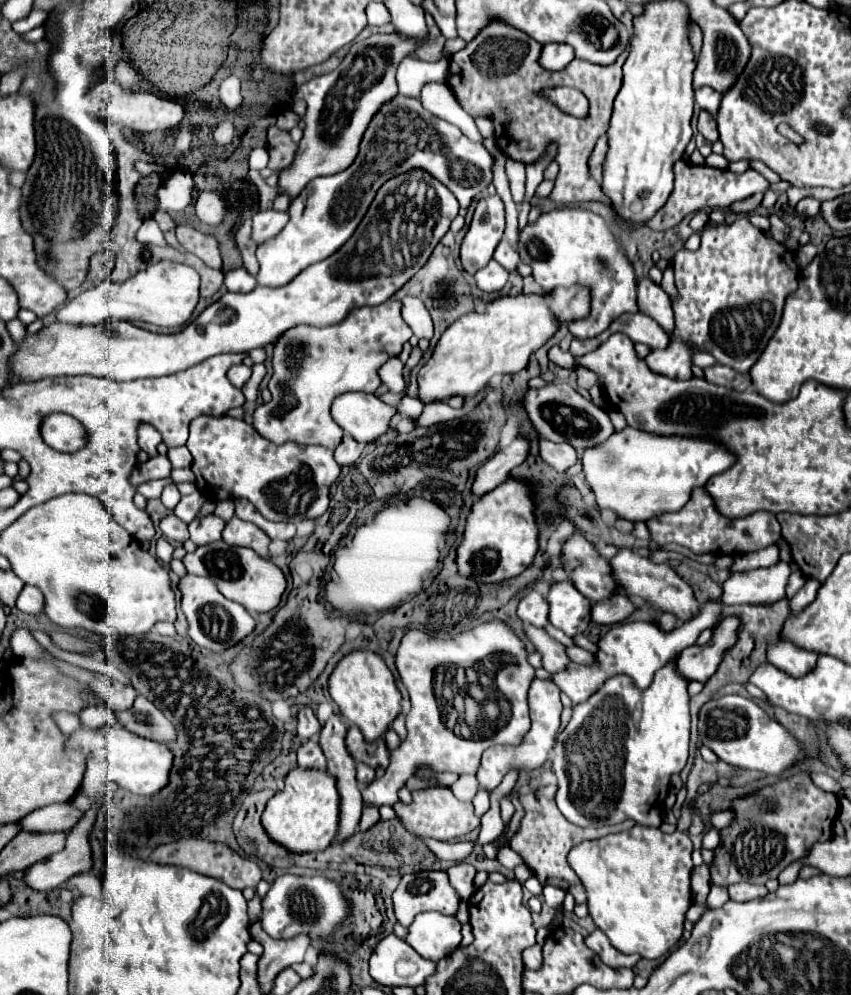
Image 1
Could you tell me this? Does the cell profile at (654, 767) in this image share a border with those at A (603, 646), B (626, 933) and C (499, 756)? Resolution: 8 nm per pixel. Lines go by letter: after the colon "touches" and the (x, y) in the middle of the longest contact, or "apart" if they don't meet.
A: touches (629, 678)
B: touches (647, 825)
C: touches (551, 749)

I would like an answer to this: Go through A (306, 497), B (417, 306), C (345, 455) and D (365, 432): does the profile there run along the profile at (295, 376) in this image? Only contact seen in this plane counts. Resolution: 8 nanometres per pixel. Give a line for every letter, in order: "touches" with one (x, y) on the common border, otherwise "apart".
A: touches (288, 441)
B: touches (403, 318)
C: touches (340, 442)
D: touches (338, 396)

